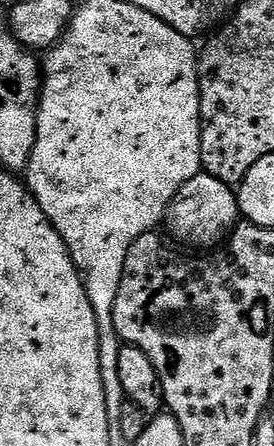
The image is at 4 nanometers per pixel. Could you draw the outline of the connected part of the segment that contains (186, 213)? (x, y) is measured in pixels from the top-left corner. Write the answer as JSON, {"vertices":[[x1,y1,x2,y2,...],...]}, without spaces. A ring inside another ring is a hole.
{"vertices":[[201,172,186,180,186,184,182,184,182,188,178,188,178,192,170,200,166,227,178,241,185,242,188,246,215,247,237,225,240,217,236,190,229,183]]}

